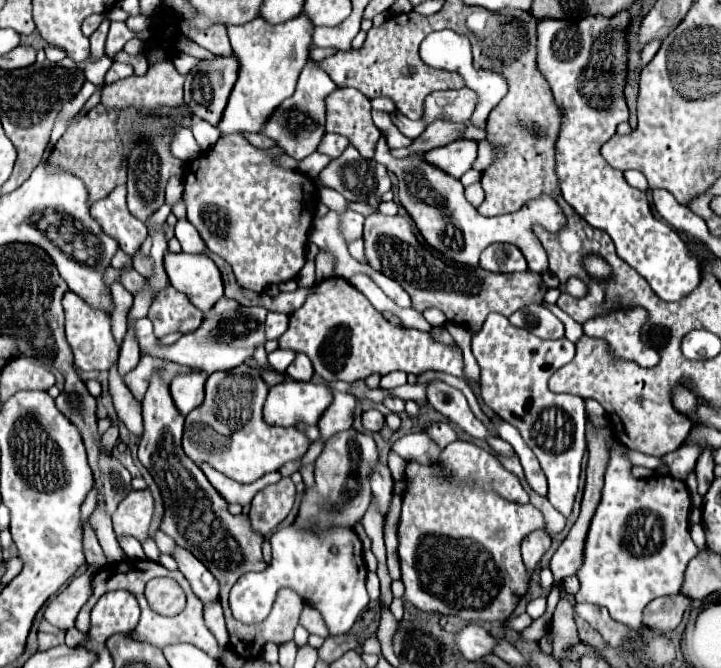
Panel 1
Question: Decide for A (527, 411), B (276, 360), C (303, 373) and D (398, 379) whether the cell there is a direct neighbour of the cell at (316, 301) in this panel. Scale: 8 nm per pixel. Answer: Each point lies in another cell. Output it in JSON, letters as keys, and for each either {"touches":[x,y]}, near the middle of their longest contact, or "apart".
{"A":{"touches":[480,390]},"B":{"touches":[288,348]},"C":{"touches":[309,360]},"D":{"touches":[393,371]}}

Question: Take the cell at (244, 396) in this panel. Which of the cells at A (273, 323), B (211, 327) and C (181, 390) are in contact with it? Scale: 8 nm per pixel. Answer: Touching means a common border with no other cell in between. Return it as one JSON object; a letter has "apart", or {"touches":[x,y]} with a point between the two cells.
{"A":"apart","B":{"touches":[226,370]},"C":{"touches":[204,396]}}

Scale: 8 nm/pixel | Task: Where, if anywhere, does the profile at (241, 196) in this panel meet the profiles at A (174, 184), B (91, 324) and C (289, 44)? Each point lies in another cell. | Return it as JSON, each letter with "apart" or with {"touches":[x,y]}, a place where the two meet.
{"A":{"touches":[182,184]},"B":"apart","C":{"touches":[233,133]}}

